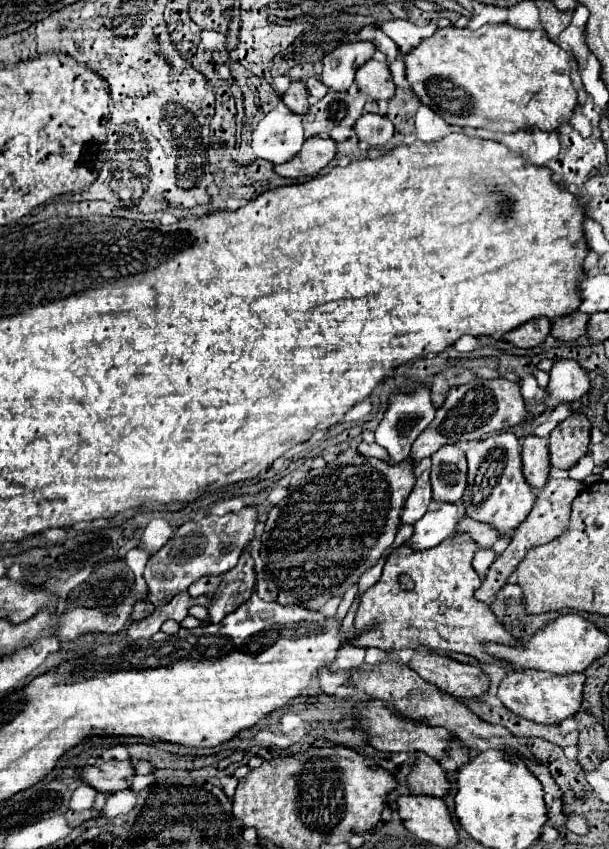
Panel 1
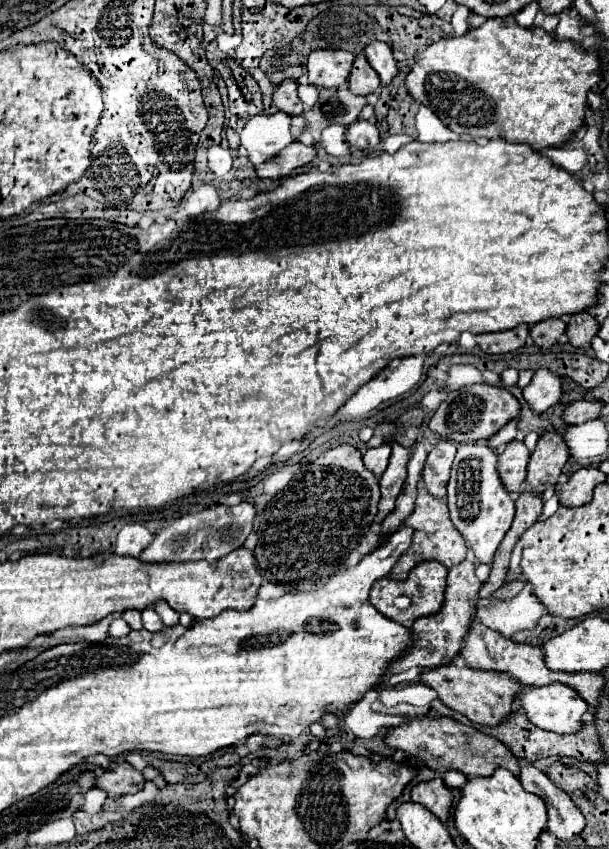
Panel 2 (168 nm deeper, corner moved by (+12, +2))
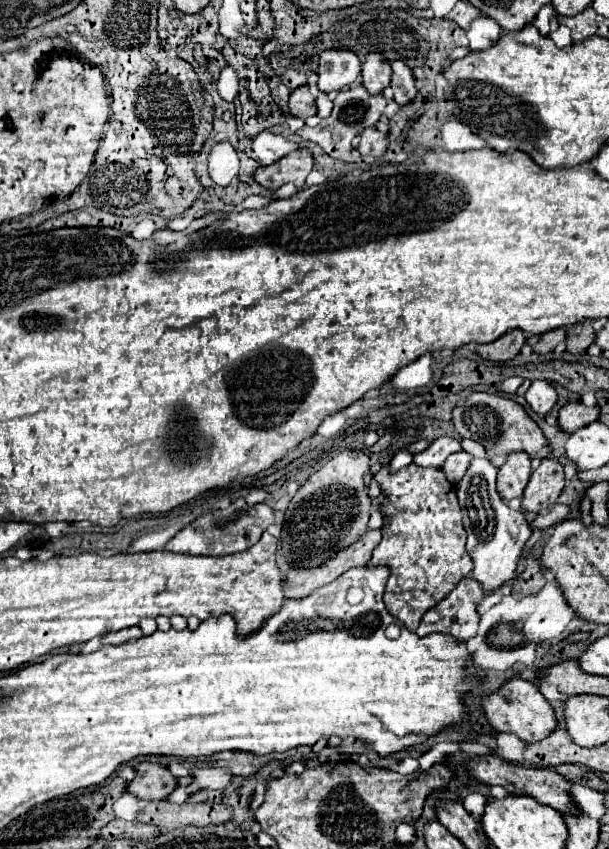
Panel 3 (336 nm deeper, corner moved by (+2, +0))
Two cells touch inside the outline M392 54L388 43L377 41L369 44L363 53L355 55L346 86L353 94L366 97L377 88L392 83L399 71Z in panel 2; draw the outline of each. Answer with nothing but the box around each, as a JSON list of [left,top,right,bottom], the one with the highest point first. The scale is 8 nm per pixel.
[[363,42,399,86],[346,53,381,97]]

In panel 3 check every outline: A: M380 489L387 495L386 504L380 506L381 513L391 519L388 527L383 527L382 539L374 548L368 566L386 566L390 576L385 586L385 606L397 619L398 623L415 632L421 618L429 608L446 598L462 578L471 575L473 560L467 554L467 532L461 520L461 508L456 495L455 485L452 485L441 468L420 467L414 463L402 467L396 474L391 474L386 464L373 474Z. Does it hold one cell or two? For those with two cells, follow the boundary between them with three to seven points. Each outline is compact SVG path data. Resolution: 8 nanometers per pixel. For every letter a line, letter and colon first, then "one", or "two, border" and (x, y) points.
A: one

